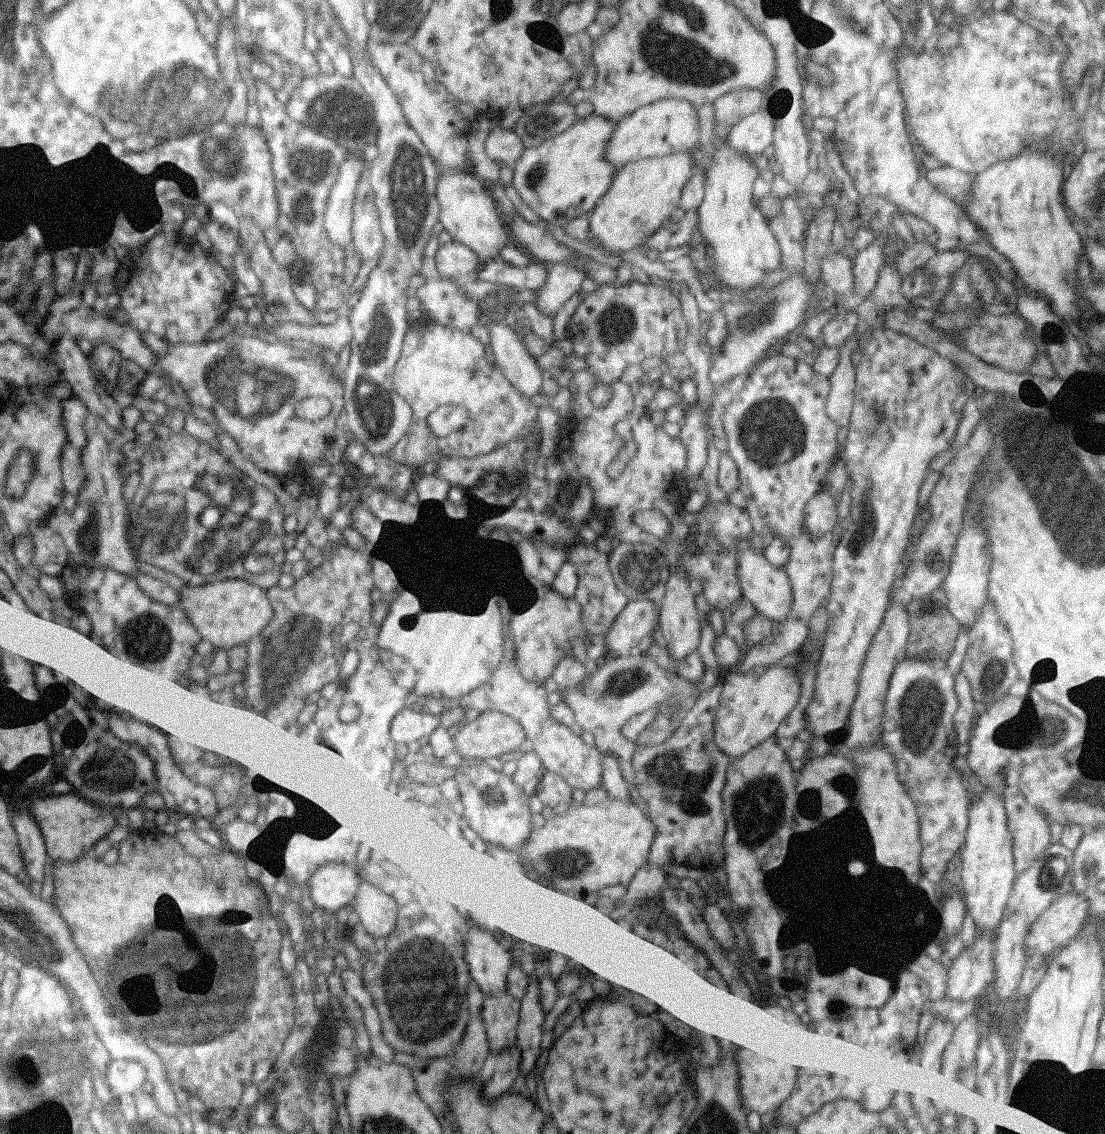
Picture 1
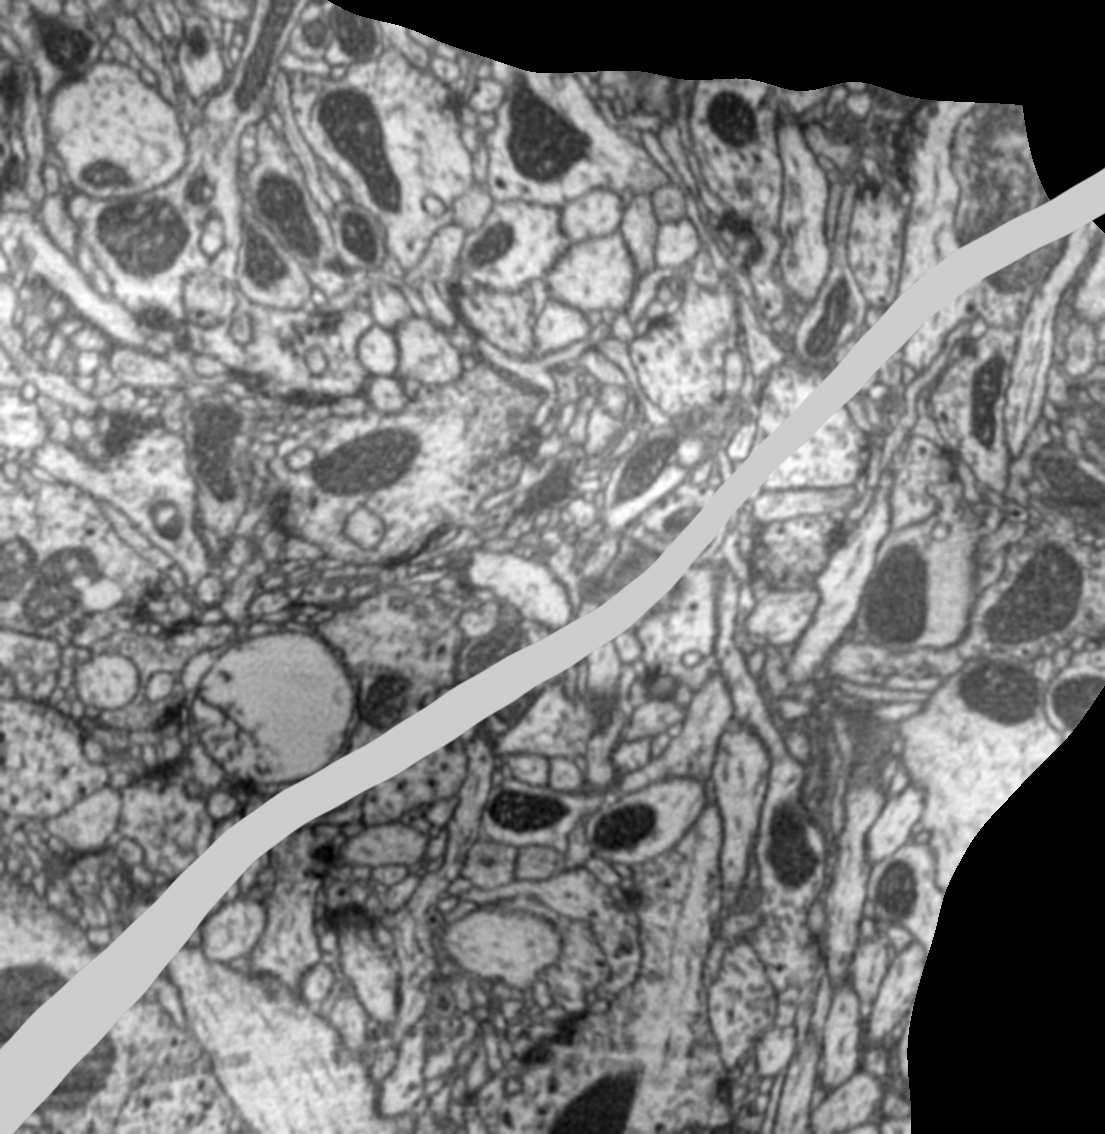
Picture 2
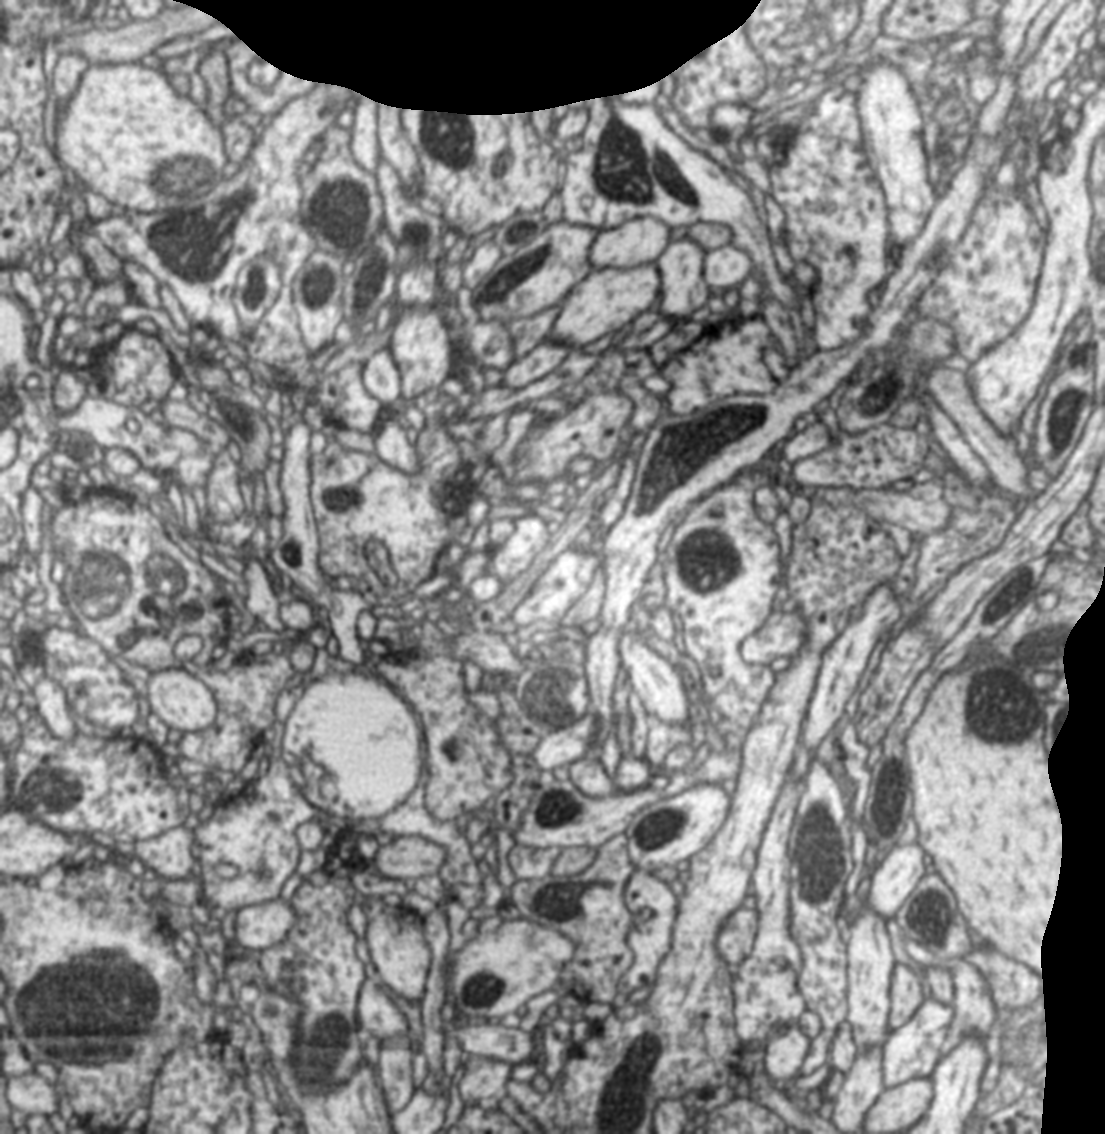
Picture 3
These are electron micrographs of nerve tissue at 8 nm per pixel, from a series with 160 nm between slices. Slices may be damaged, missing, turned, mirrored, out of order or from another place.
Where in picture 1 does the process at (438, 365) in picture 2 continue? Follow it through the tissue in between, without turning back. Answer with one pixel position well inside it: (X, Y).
(469, 215)

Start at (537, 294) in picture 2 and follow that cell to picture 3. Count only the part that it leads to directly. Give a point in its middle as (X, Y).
(531, 332)

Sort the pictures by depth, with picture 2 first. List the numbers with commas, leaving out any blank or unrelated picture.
2, 3, 1

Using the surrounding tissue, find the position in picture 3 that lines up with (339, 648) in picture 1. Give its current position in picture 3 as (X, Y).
(259, 742)

